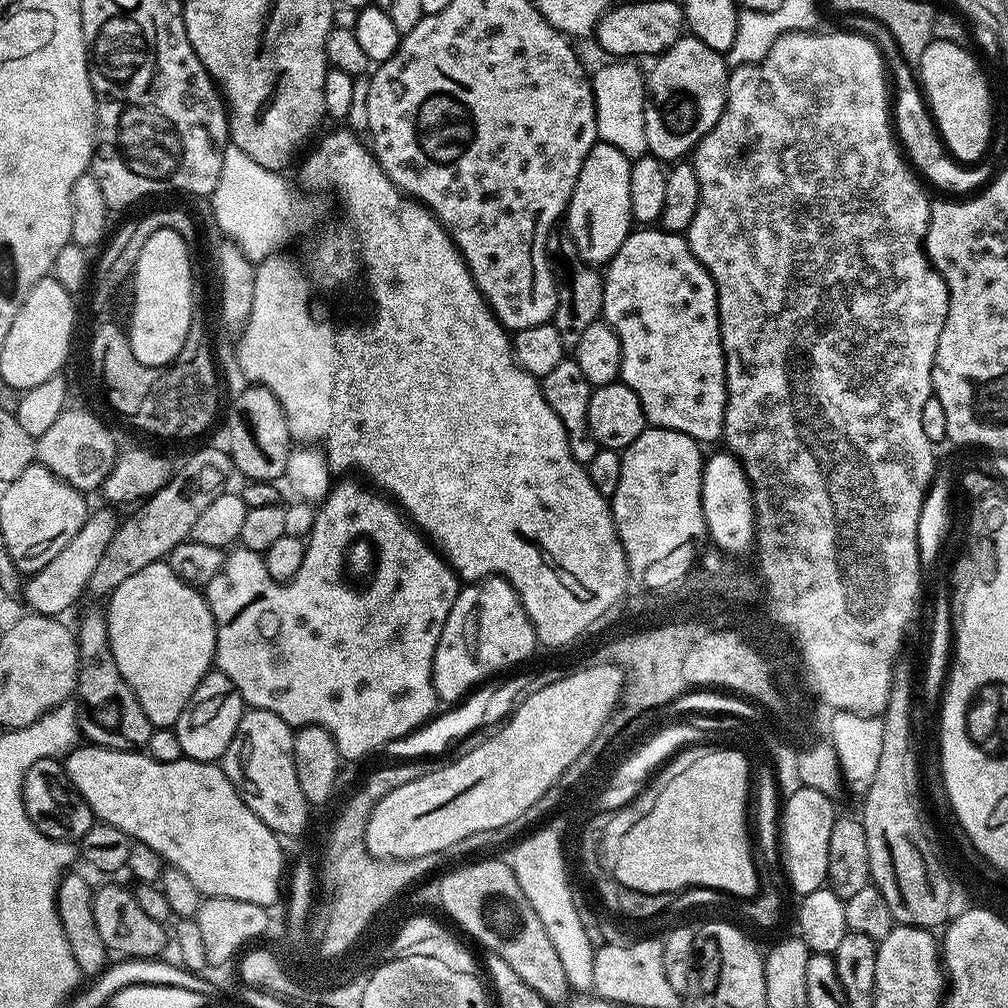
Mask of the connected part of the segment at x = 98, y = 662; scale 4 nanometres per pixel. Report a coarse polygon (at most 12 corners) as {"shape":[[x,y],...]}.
{"shape":[[86,607],[75,629],[77,693],[132,748],[155,725],[122,678],[108,619]]}

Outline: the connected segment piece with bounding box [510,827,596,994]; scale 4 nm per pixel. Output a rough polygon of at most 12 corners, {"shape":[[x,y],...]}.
{"shape":[[525,835],[510,863],[558,950],[569,989],[594,986],[560,836]]}

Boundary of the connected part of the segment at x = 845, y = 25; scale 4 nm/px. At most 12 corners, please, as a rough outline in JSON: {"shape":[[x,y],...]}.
{"shape":[[853,12],[839,27],[872,40],[894,81],[894,132],[929,185],[968,194],[980,176],[945,148],[917,73],[886,26]]}

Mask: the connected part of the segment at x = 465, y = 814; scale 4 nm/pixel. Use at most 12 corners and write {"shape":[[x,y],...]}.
{"shape":[[618,665],[569,671],[478,750],[373,803],[378,860],[522,818],[616,711]]}

